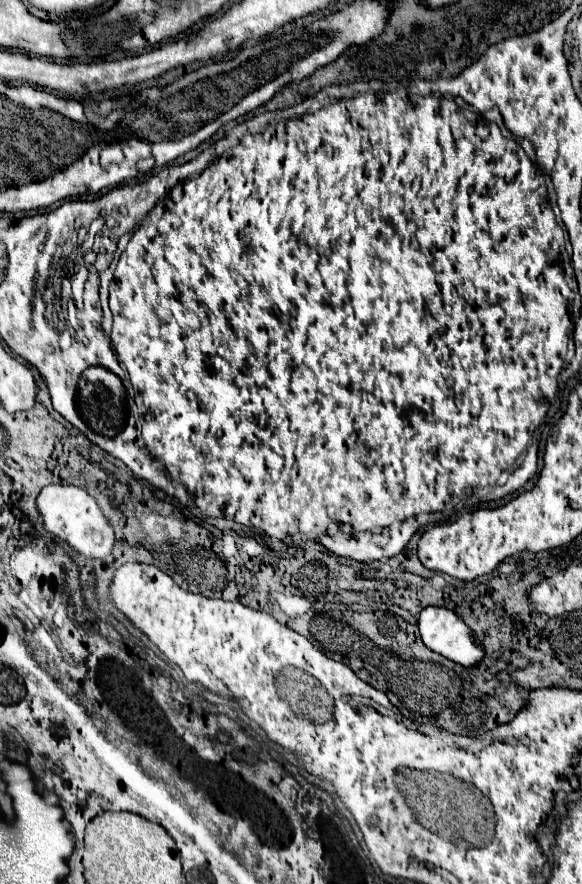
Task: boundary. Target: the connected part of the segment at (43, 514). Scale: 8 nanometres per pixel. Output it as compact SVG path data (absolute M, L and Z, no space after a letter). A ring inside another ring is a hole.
M46 486L36 500L42 524L48 532L68 542L78 554L88 560L106 558L114 548L114 530L100 512L96 500L78 486Z

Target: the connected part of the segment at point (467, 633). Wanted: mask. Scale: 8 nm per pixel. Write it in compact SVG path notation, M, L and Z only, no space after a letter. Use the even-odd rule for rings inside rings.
M426 606L420 612L418 628L422 642L436 654L458 662L462 666L474 666L482 660L482 644L474 632L448 608Z

